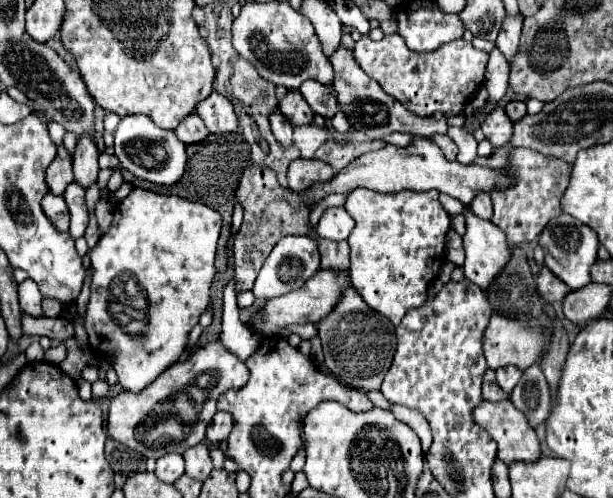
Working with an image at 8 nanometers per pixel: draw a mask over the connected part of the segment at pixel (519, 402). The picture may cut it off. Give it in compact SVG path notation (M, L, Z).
M537 363L523 371L523 379L515 385L511 401L527 417L531 427L537 427L547 419L551 411L551 395L545 375Z

